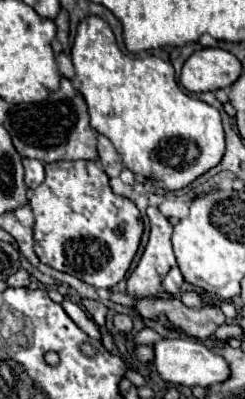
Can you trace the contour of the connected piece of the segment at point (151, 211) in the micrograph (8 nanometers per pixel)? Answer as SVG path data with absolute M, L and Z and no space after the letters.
M148 207L148 217L150 241L126 283L126 295L136 299L158 299L164 293L162 277L170 271L170 255L174 255L170 243L172 223L158 211L158 207Z

